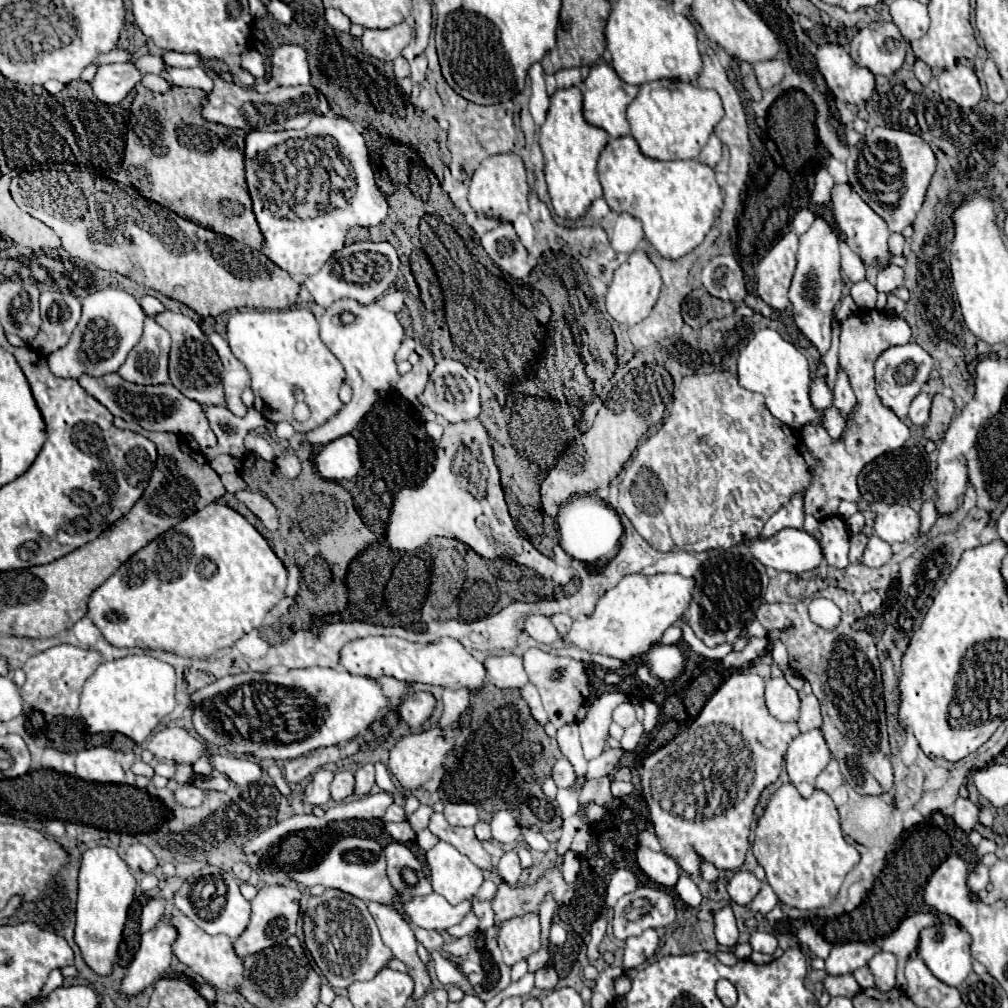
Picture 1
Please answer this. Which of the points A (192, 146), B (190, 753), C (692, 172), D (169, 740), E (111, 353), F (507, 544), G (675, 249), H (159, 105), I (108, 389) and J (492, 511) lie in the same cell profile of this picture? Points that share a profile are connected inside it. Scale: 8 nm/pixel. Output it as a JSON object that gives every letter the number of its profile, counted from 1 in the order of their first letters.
{"A":1,"B":2,"C":3,"D":2,"E":4,"F":5,"G":3,"H":1,"I":6,"J":5}

